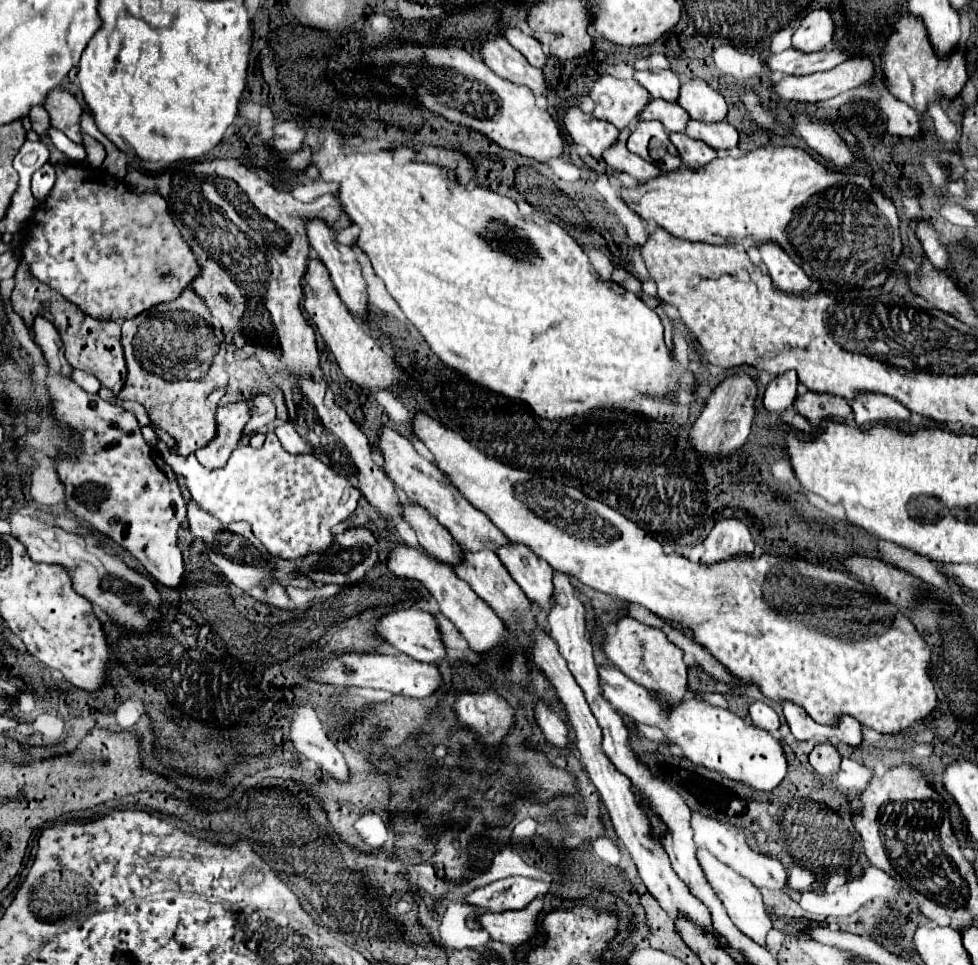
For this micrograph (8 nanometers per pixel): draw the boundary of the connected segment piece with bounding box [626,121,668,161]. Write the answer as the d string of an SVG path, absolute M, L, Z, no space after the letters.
M638 121L628 137L628 149L636 155L640 155L646 161L654 161L648 153L650 139L668 139L668 133L664 131L662 123L658 121Z

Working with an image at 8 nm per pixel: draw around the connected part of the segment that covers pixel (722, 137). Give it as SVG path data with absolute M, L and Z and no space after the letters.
M690 121L686 135L690 135L692 139L700 139L714 149L732 149L732 147L738 147L738 141L740 141L738 131L728 121L722 121L722 123Z

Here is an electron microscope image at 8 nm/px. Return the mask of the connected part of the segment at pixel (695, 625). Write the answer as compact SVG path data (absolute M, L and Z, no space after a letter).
M420 413L414 417L414 431L432 451L438 469L470 503L474 503L474 507L484 511L512 543L526 545L554 571L572 575L580 583L606 595L636 601L658 617L688 627L694 639L724 663L734 677L756 685L764 697L800 705L818 723L826 725L836 725L840 717L850 715L864 727L884 735L906 731L914 723L922 723L934 715L938 697L930 675L932 651L928 643L900 609L888 599L868 591L848 573L832 565L818 565L802 557L780 553L762 553L758 557L740 553L712 565L694 563L680 553L664 553L658 541L608 505L588 499L570 485L486 457L462 439L462 435L442 427L428 415Z

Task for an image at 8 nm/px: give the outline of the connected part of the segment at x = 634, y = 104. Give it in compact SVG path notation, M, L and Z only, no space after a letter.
M602 75L590 89L590 97L596 101L594 117L604 119L618 129L632 125L650 101L650 93L636 83L636 79L618 79Z

